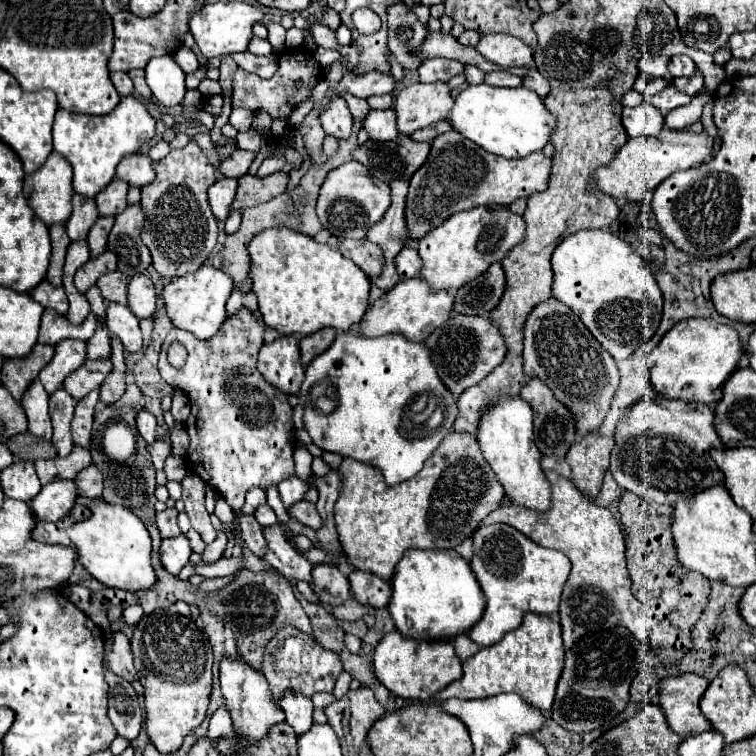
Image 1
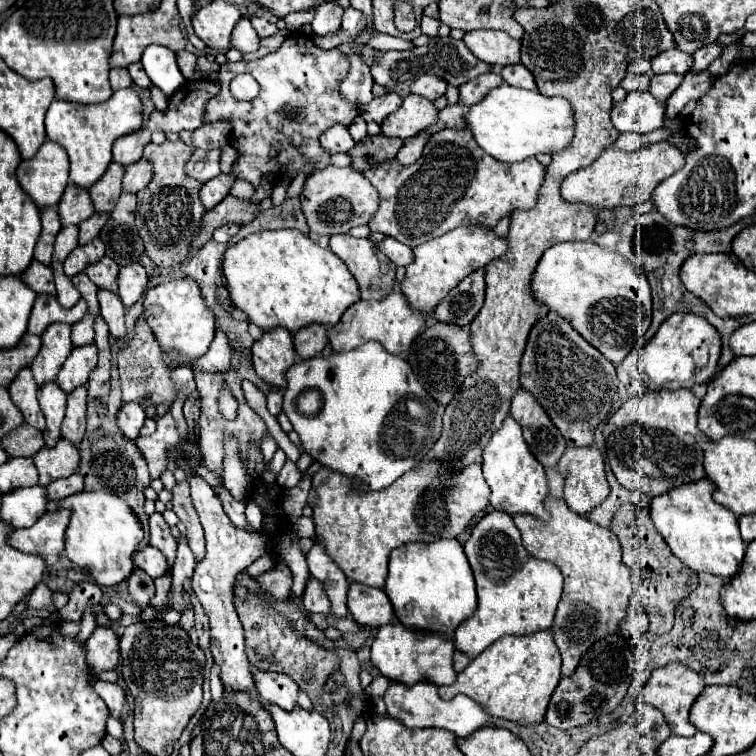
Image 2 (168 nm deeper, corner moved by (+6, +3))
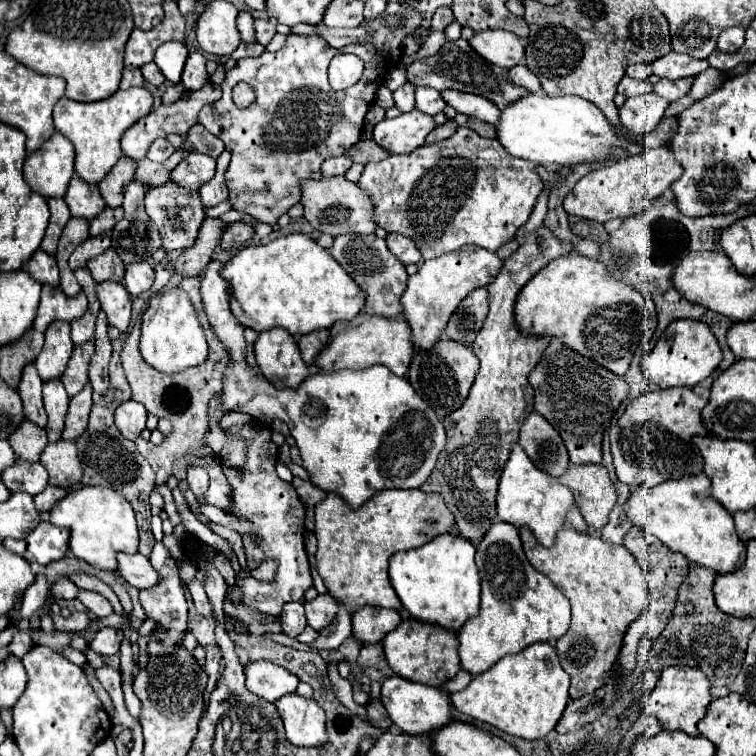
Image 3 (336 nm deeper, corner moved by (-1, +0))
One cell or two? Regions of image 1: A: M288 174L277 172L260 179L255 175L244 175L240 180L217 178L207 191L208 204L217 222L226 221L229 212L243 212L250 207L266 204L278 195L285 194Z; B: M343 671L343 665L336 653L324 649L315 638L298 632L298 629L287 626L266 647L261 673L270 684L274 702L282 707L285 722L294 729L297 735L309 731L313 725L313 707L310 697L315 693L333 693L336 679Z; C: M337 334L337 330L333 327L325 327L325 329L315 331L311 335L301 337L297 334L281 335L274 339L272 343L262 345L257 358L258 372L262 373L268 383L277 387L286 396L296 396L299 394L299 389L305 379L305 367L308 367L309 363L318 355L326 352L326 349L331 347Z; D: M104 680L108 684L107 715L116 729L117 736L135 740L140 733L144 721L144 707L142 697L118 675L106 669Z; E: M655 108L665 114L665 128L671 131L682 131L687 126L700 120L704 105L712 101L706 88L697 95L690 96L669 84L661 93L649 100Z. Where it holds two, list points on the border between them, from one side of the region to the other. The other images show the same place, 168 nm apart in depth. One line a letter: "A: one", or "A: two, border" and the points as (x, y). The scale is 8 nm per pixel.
A: two, border (239, 180), (235, 196), (229, 207), (230, 211)
B: two, border (309, 697), (294, 688), (290, 688), (277, 701)
C: two, border (300, 337), (298, 339), (298, 347), (300, 361), (304, 367)
D: one
E: two, border (692, 96), (686, 104), (678, 106), (665, 114)

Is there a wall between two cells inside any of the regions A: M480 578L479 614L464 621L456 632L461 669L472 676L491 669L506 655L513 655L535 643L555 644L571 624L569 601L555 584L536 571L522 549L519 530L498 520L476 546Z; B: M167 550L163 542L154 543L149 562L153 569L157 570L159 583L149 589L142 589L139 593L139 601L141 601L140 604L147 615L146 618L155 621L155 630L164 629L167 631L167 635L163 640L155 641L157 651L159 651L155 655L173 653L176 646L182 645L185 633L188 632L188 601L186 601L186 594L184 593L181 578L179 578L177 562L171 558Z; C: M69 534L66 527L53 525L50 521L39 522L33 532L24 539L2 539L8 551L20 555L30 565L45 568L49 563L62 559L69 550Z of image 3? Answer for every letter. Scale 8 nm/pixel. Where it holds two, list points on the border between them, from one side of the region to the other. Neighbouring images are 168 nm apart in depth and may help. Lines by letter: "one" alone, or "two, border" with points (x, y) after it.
A: one
B: one
C: one

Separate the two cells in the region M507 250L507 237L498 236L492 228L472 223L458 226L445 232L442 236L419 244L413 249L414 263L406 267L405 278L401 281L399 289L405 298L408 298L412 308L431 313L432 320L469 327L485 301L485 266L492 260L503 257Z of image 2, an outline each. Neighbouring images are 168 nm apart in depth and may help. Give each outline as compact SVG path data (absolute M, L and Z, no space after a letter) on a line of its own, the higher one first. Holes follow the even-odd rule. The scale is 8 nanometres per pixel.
M464 224L416 246L414 263L406 267L405 278L399 287L415 310L433 313L439 302L466 276L487 266L508 250L507 237L498 236L492 228Z
M485 267L475 270L462 279L439 302L432 320L469 327L472 319L482 309L486 297Z

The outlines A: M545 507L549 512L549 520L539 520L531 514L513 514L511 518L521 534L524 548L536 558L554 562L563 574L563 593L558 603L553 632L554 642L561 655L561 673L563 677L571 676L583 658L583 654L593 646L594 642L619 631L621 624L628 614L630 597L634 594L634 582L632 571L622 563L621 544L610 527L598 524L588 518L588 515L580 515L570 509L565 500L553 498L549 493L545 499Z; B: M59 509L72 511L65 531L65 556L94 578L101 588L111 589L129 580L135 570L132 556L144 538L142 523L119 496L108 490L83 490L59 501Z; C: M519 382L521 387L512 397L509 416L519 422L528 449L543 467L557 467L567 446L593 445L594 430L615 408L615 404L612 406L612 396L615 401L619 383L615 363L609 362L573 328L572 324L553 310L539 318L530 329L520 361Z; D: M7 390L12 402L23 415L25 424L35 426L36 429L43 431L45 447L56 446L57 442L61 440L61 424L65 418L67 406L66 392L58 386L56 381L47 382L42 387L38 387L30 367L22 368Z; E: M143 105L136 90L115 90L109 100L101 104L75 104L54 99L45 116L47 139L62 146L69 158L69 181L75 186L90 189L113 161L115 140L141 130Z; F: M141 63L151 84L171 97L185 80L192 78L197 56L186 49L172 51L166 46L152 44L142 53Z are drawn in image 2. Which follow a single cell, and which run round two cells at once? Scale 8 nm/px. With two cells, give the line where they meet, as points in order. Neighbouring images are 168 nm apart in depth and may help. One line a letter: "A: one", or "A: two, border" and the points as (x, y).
A: one
B: one
C: two, border (521, 387), (527, 389), (536, 398), (567, 445)
D: two, border (39, 387), (36, 396), (44, 417), (43, 430)
E: one
F: two, border (175, 51), (177, 66), (185, 79)

